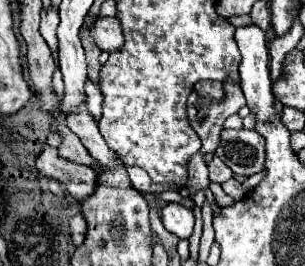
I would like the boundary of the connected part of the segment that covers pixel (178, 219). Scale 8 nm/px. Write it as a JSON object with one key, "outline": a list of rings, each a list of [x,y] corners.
{"outline":[[[168,203],[162,209],[162,225],[178,239],[188,239],[194,227],[194,213],[178,203]]]}

